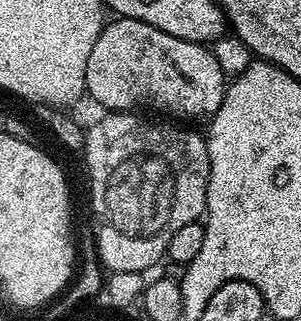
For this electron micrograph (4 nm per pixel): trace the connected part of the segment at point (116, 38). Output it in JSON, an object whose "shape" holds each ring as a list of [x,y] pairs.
{"shape":[[[117,17],[106,24],[99,39],[95,39],[95,47],[91,47],[91,59],[87,59],[85,87],[88,96],[93,96],[105,111],[141,111],[146,105],[149,109],[162,109],[173,117],[209,119],[219,111],[223,103],[227,75],[219,67],[219,59],[215,59],[212,48],[196,41],[167,35],[167,31],[151,27],[151,23],[143,23],[139,19]]]}

